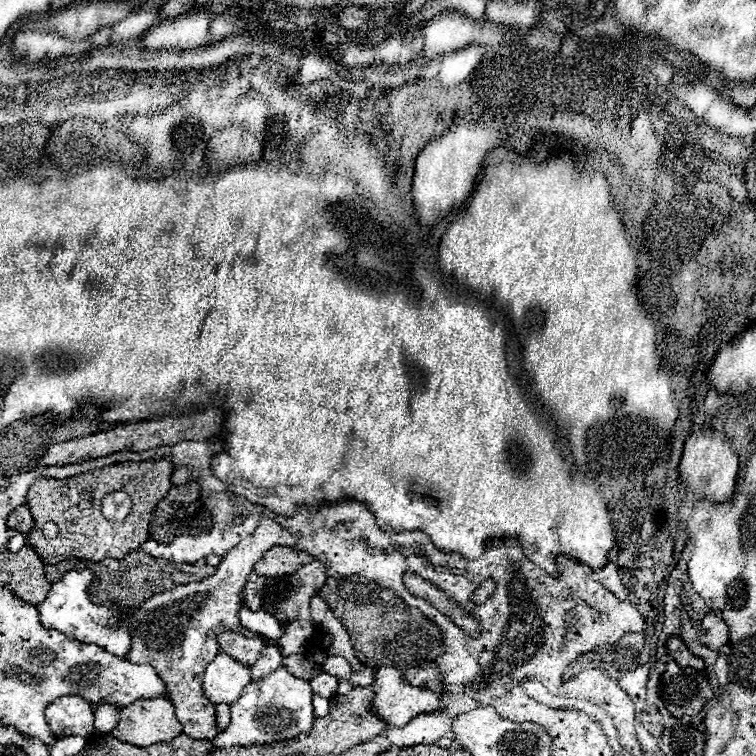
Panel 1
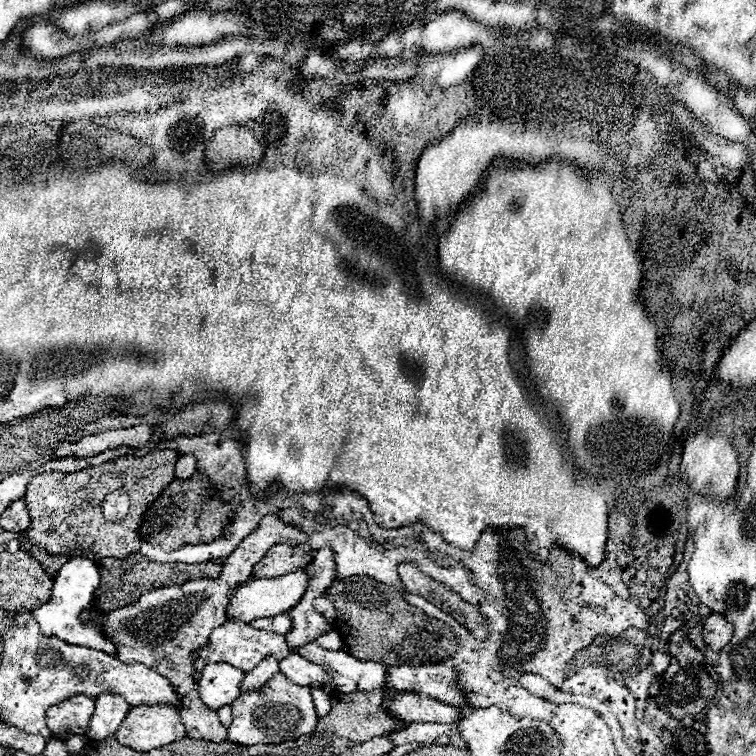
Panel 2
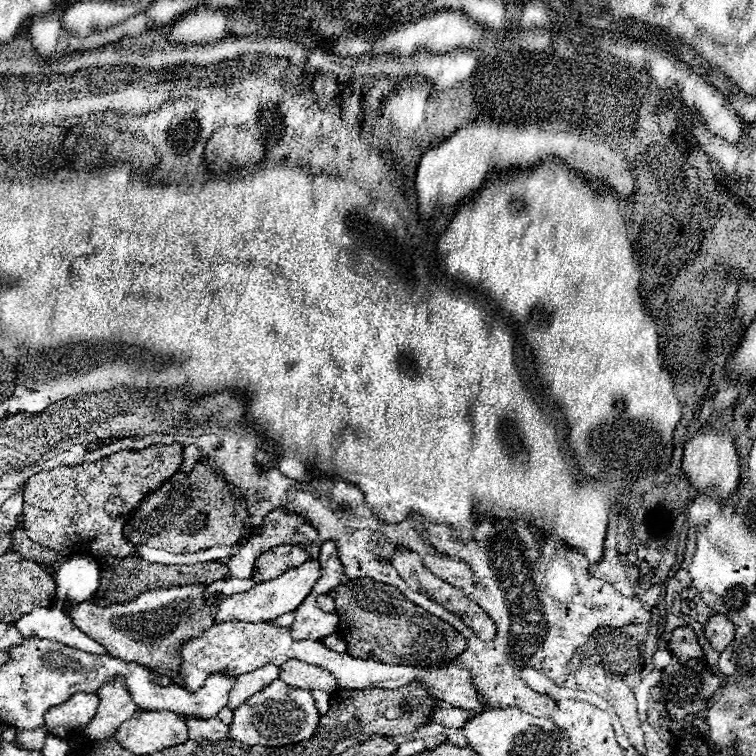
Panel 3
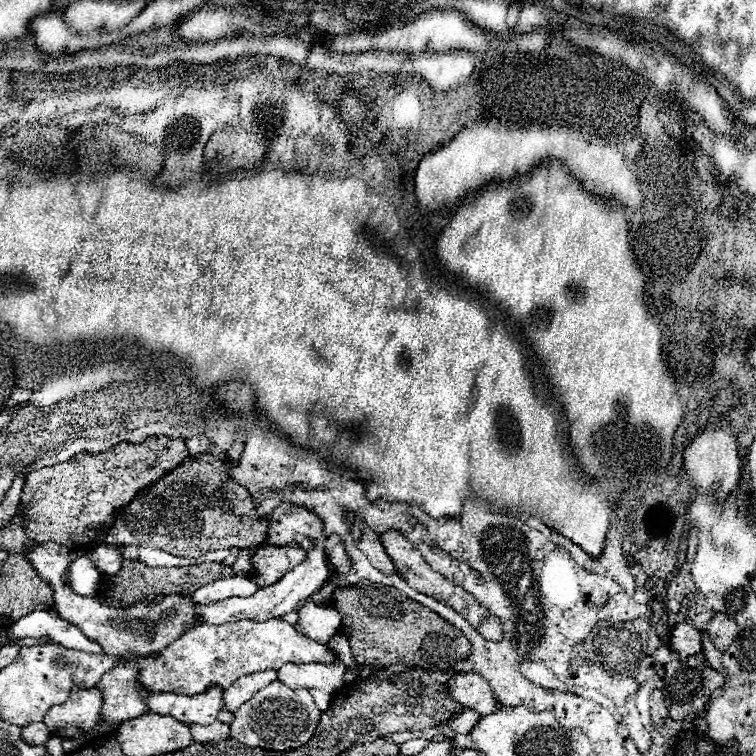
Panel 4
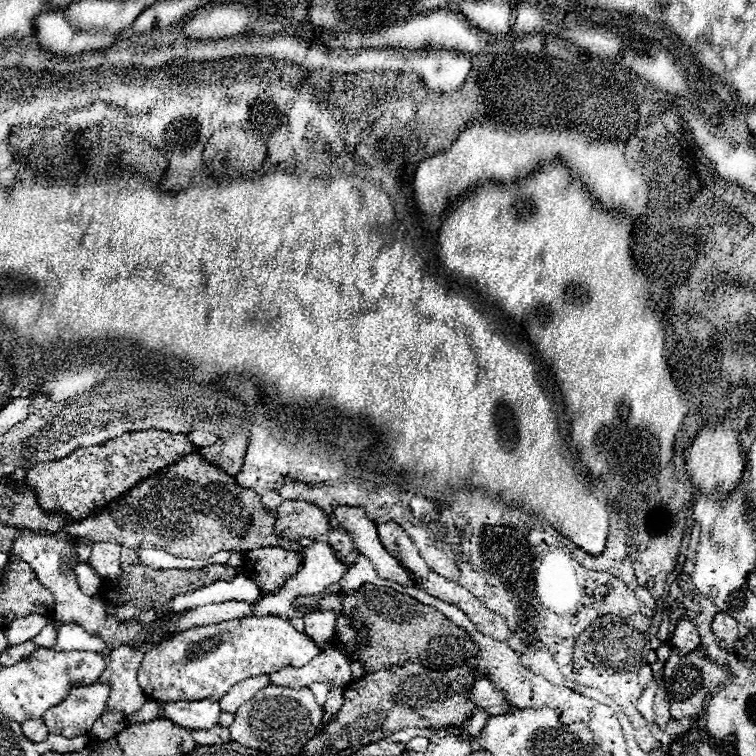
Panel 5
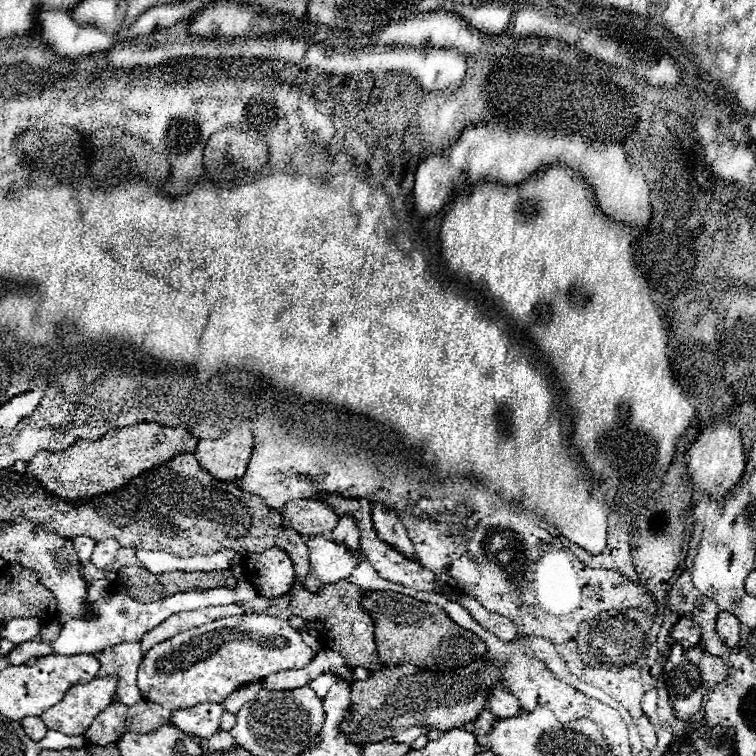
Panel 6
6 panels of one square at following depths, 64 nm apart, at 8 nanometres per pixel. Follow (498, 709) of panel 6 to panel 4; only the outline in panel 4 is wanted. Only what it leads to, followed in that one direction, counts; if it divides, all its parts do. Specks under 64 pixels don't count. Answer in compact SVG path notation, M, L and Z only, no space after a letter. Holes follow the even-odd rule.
M466 672L466 674L450 680L448 688L450 688L450 696L454 700L464 704L464 708L476 710L482 716L488 716L490 712L496 712L500 708L488 682L474 672Z

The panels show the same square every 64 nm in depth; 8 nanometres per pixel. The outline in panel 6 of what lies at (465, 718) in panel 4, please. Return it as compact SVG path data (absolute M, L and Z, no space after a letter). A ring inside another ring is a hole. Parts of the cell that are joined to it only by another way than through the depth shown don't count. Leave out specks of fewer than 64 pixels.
M484 710L484 712L478 716L478 720L474 720L474 734L476 734L476 736L488 734L488 732L494 728L496 720L498 720L498 718L496 718L490 710Z

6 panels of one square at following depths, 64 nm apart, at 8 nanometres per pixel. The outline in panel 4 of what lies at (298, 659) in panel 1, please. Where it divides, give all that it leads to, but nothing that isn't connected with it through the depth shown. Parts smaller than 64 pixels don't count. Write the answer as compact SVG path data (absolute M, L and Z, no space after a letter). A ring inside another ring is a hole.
M336 658L334 664L284 664L278 670L278 680L290 688L322 688L324 692L334 692L344 686L346 664Z

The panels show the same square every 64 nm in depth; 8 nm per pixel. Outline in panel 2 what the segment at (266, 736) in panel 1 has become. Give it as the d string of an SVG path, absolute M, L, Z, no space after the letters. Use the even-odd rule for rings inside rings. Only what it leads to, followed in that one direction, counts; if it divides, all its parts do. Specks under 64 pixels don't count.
M278 672L266 682L264 688L256 692L248 692L232 704L232 724L228 726L226 740L234 740L246 746L282 744L282 742L298 740L300 736L310 736L316 724L318 724L318 714L312 702L310 688L296 686L290 680L286 680L282 672Z

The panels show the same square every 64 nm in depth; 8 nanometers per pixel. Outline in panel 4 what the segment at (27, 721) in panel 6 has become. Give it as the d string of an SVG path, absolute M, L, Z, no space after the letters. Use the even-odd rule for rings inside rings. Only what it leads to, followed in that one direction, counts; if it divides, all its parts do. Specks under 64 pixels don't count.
M34 722L22 728L22 738L28 744L46 744L50 738L50 730L42 722Z

